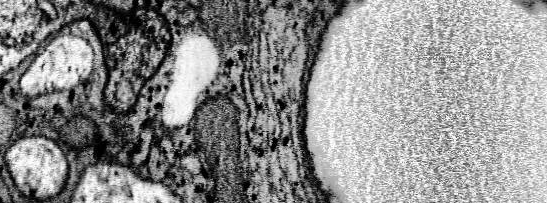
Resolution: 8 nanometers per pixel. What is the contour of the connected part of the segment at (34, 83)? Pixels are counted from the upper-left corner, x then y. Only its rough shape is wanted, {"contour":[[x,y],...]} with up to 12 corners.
{"contour":[[56,35],[20,77],[26,97],[72,89],[92,73],[92,47]]}

